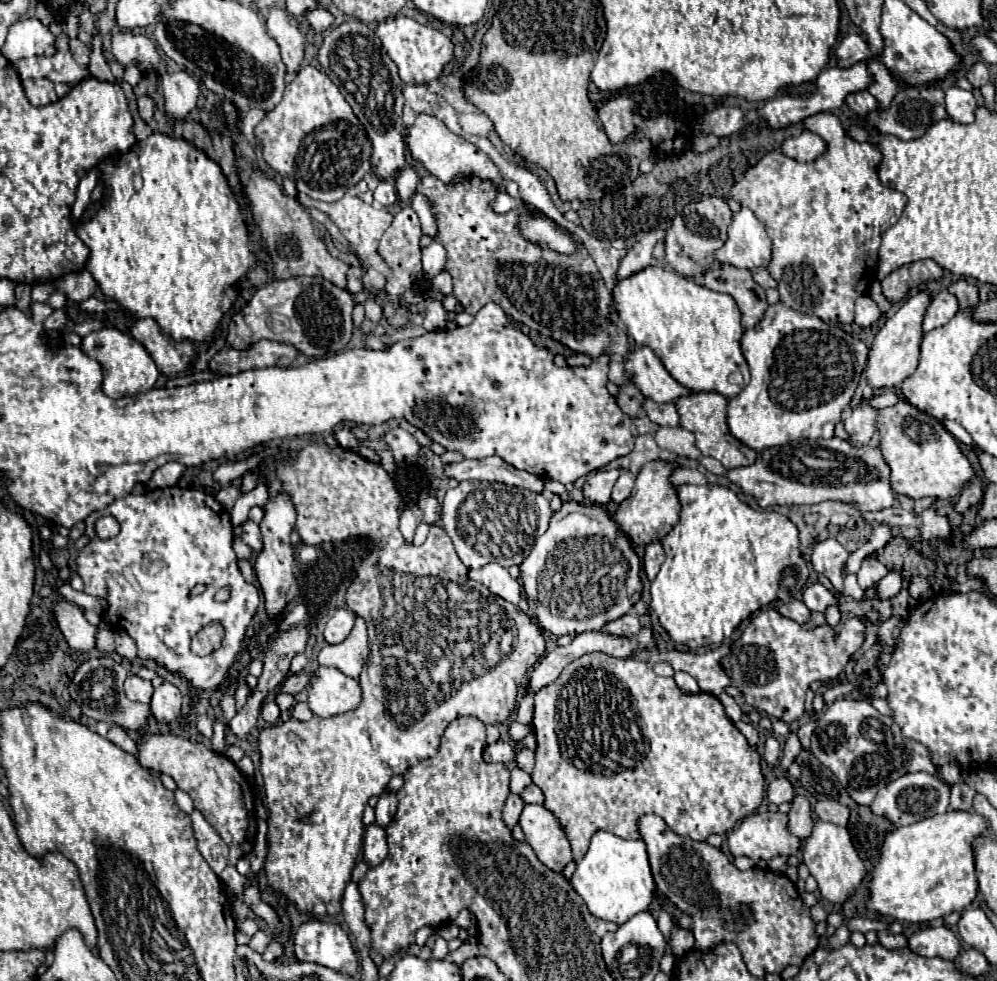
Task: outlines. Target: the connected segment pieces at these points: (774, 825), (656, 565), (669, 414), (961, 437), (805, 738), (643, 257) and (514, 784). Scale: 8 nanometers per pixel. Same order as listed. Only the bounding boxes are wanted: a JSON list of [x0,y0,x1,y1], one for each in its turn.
[[728,813,800,859],[644,543,664,581],[642,399,678,427],[943,421,978,449],[798,719,816,749],[616,221,668,281],[510,769,532,793]]

